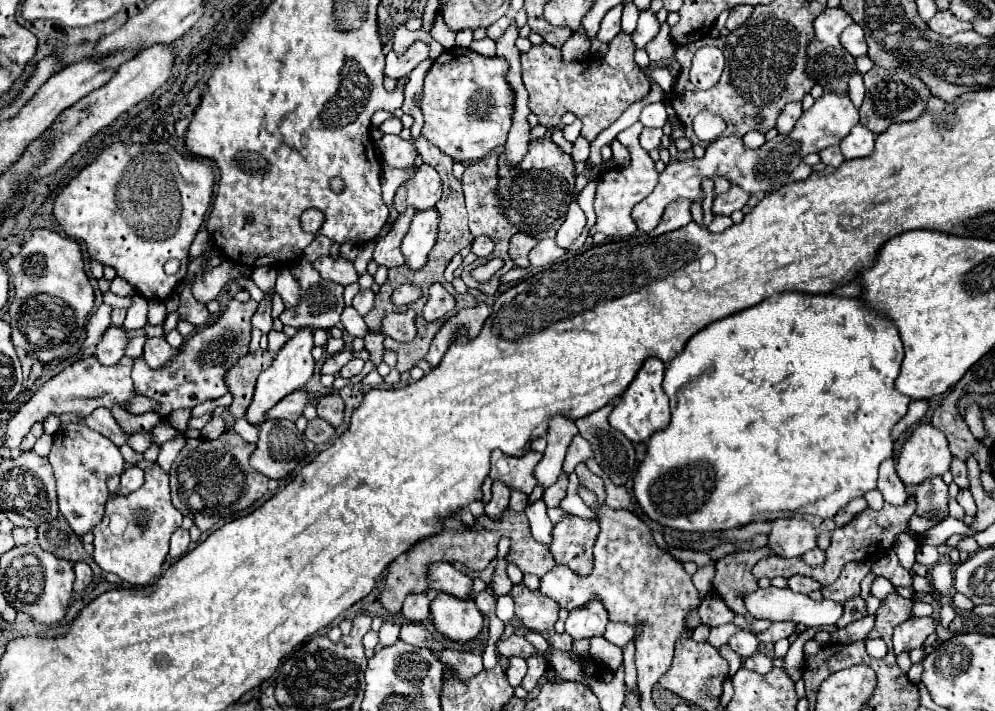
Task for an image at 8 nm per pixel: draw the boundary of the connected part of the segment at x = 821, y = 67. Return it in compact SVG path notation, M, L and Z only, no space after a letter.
M827 8L815 18L815 42L809 46L809 76L817 80L825 90L847 92L847 80L855 72L855 58L839 44L841 32L851 24L851 16L843 8Z

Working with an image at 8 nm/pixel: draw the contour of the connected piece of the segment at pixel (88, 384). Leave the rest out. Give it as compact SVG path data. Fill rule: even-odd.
M93 356L73 362L63 372L53 376L39 392L33 394L33 398L25 406L21 406L15 412L15 416L7 422L7 434L5 434L3 446L9 450L19 448L21 438L31 430L31 426L39 420L45 420L47 414L51 414L51 412L57 416L61 416L65 412L89 416L99 406L111 410L113 402L117 402L121 408L125 408L127 400L135 396L133 380L131 380L131 364L133 364L133 360L127 356L123 356L115 366L101 366Z

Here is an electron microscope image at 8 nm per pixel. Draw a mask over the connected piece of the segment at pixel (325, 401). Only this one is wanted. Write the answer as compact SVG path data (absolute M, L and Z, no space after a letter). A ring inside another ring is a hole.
M329 394L329 396L319 398L317 416L321 420L329 422L333 428L337 428L343 422L343 410L345 410L345 404L339 394Z

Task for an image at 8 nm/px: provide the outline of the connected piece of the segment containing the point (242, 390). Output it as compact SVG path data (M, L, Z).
M259 350L255 354L247 354L243 356L243 360L239 360L231 372L227 374L227 384L229 384L229 392L233 394L233 404L229 406L229 412L235 418L245 416L251 398L253 398L253 390L255 390L255 382L257 376L269 368L273 362L273 356L267 350Z

